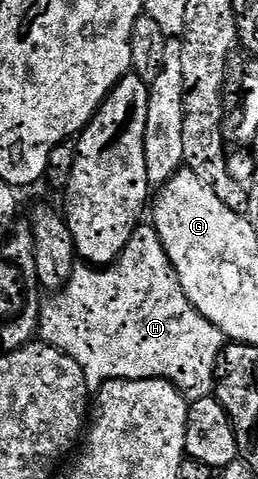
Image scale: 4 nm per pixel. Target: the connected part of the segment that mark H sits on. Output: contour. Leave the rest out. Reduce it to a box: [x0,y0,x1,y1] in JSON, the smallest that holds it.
[38,224,226,403]

